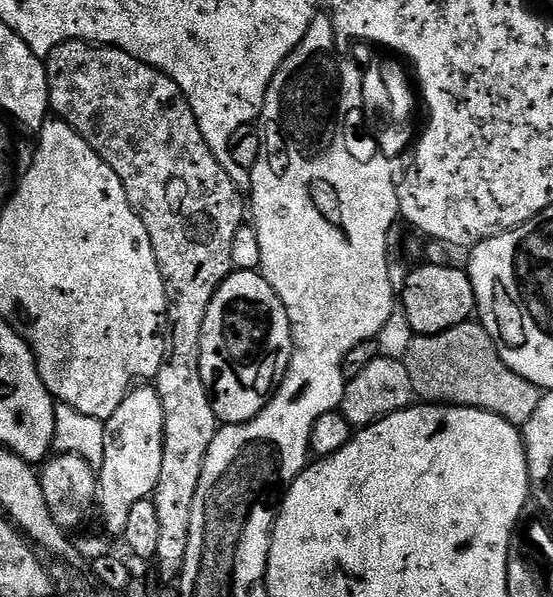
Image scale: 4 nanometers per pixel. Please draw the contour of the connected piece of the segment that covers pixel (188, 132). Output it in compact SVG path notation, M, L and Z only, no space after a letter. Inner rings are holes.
M80 41L59 44L49 52L44 64L52 114L75 129L75 133L79 133L79 137L83 137L83 141L87 141L87 145L91 145L91 149L95 149L95 153L99 153L99 157L115 169L115 177L123 181L123 189L131 205L147 228L151 249L155 249L155 261L159 261L161 276L165 279L165 292L169 298L167 331L171 338L167 343L165 363L155 380L165 422L163 469L151 498L155 513L159 513L155 563L161 566L163 578L176 580L185 564L187 537L191 537L191 509L195 489L199 489L203 461L219 430L219 420L213 412L209 391L201 376L203 321L222 281L235 270L231 245L236 231L246 222L247 203L241 200L242 188L233 184L225 165L217 160L215 153L211 153L207 141L203 141L195 113L171 77L117 47Z

